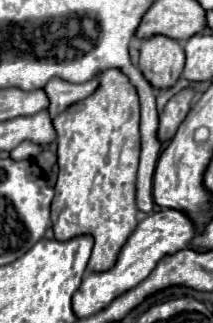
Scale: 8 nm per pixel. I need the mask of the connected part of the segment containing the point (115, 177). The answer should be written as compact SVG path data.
M105 70L97 76L99 88L87 96L83 102L69 106L63 114L53 118L57 130L57 156L59 156L59 178L55 184L55 198L51 204L51 222L57 240L69 240L79 234L91 234L95 238L93 254L89 260L89 270L103 272L115 264L123 242L127 242L131 230L137 226L137 206L135 206L135 176L139 164L139 98L135 86L129 78L117 70Z

